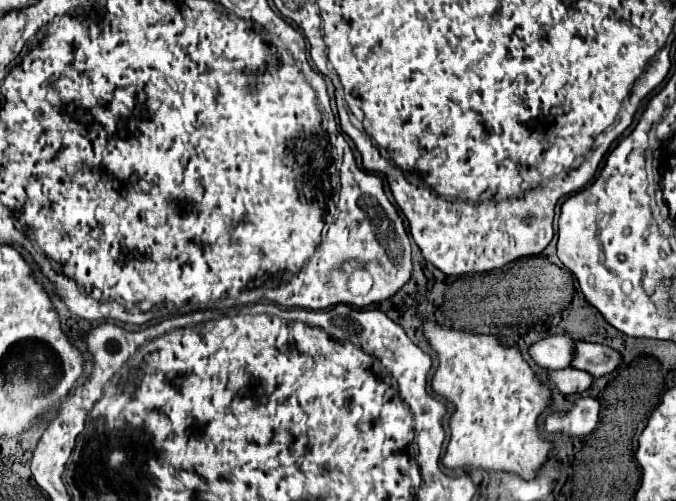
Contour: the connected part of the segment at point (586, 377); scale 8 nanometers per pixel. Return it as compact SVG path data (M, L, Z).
M565 368L551 372L551 382L561 394L581 394L593 384L593 376L577 368Z

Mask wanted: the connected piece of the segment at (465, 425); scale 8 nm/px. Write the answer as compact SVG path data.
M423 318L423 336L439 358L439 368L431 378L431 390L455 406L455 412L449 416L451 440L443 456L445 468L479 468L485 472L513 472L525 480L535 478L553 450L553 444L539 436L537 426L539 416L551 406L551 390L541 384L531 366L523 360L521 350L517 346L505 346L497 336L453 330L429 318Z

